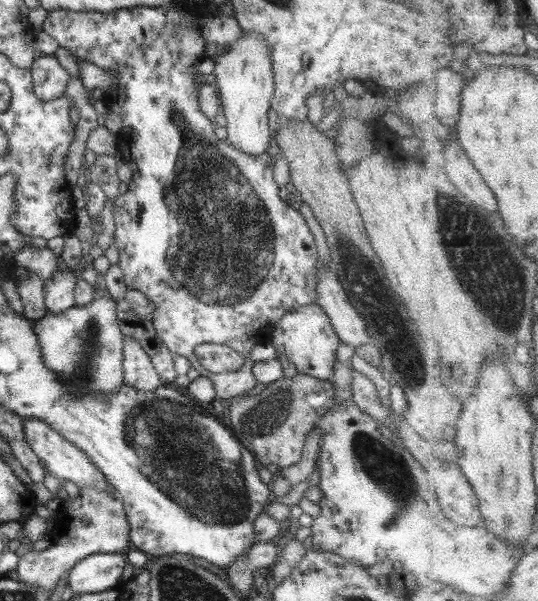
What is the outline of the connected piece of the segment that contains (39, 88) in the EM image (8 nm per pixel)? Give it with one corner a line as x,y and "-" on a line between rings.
37,54
31,64
30,74
36,99
52,101
64,95
69,75
60,67
53,55

